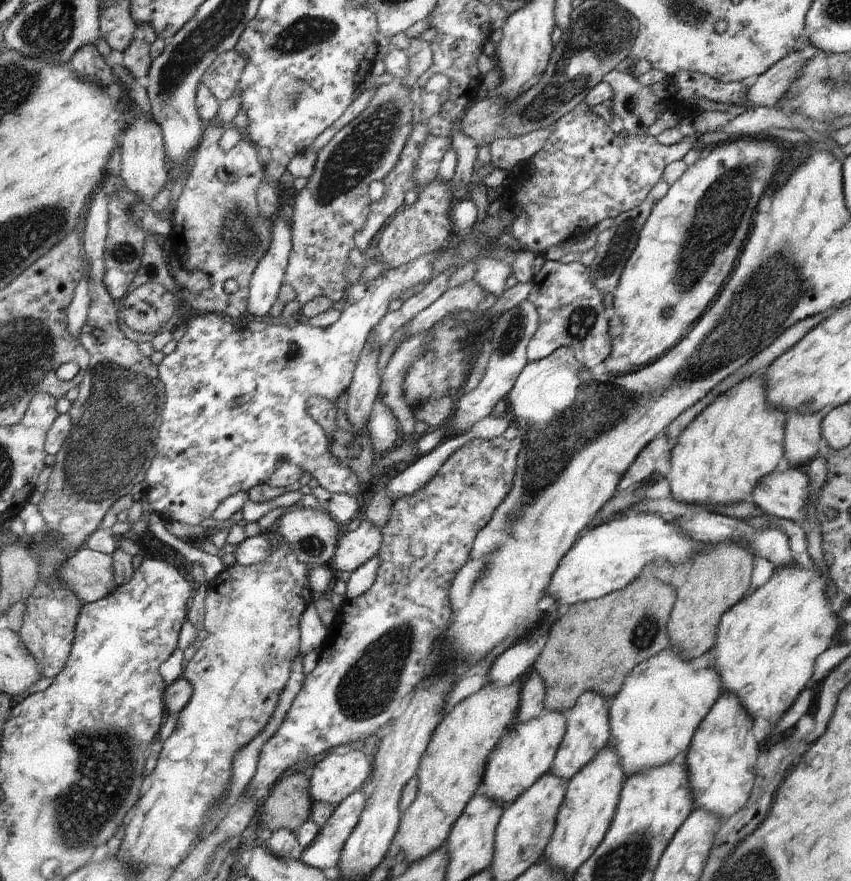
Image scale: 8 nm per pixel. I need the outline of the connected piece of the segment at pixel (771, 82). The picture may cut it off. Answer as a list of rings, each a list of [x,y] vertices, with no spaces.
[[[803,32],[797,37],[789,52],[782,56],[773,66],[753,80],[747,82],[747,95],[742,105],[749,107],[775,107],[788,87],[789,81],[794,79],[801,70],[802,64],[822,50],[816,49]]]

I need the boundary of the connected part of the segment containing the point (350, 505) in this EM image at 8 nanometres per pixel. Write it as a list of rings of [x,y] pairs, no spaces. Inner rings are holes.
[[[321,486],[310,490],[318,502],[318,507],[330,512],[330,515],[342,527],[355,518],[359,512],[359,502],[355,495],[332,493]]]

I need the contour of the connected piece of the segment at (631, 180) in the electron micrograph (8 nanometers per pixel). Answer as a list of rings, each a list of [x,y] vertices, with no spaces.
[[[583,102],[575,110],[572,110],[570,113],[563,116],[563,118],[560,118],[555,124],[553,134],[547,139],[547,142],[545,142],[541,150],[529,158],[528,166],[526,165],[523,168],[519,168],[521,172],[519,172],[517,176],[514,176],[514,180],[512,181],[513,184],[509,184],[509,187],[512,189],[514,185],[520,185],[521,189],[514,198],[512,196],[507,196],[508,201],[504,206],[509,206],[509,208],[513,211],[516,211],[519,207],[524,210],[521,214],[519,214],[519,216],[517,216],[517,220],[513,223],[510,231],[513,238],[517,239],[521,247],[526,248],[527,251],[540,254],[540,252],[545,252],[545,250],[549,250],[549,248],[553,248],[553,246],[557,246],[557,244],[570,242],[577,236],[587,236],[589,230],[595,228],[599,222],[603,222],[603,220],[607,220],[607,218],[616,219],[620,214],[637,208],[637,206],[645,202],[645,199],[648,198],[649,193],[653,190],[653,187],[663,180],[665,169],[669,166],[669,164],[673,161],[681,161],[681,158],[685,158],[685,154],[697,145],[694,136],[684,137],[681,142],[670,146],[661,144],[657,138],[648,134],[628,135],[627,137],[621,138],[621,136],[618,136],[617,133],[613,132],[613,130],[605,124],[605,120],[603,120],[601,116],[593,114],[593,112],[589,111],[589,108],[591,107],[588,107]]]

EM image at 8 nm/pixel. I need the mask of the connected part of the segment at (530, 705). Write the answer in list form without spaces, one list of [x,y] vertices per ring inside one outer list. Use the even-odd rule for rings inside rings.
[[[533,670],[522,684],[522,703],[517,721],[530,721],[543,714],[546,709],[546,690],[545,679]]]

